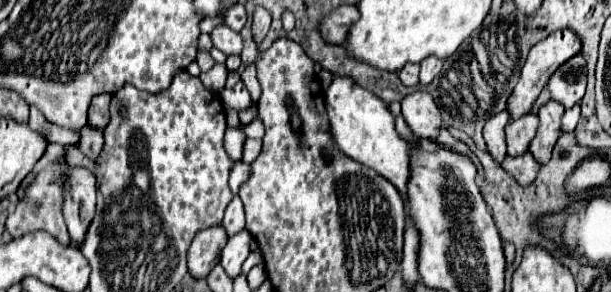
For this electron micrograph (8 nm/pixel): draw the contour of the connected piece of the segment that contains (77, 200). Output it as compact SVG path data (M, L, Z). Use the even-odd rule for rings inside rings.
M72 169L66 183L64 219L72 243L78 247L84 243L88 225L96 211L96 179L88 169Z

